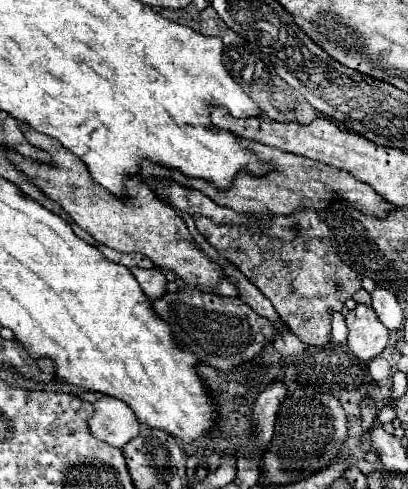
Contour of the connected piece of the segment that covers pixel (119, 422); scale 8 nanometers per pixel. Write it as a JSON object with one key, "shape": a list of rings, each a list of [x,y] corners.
{"shape":[[[102,395],[94,403],[94,409],[90,429],[96,439],[122,449],[128,441],[132,441],[132,437],[138,435],[140,421],[124,401]]]}

